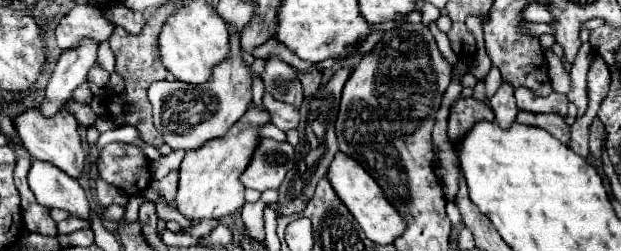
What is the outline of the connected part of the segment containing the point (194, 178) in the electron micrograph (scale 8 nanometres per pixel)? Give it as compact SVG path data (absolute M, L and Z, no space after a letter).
M250 104L250 110L236 126L230 128L230 132L224 138L210 140L208 146L202 146L194 152L186 152L182 166L180 166L180 184L176 194L178 210L194 220L200 222L204 218L222 218L228 214L234 214L244 206L244 184L240 182L240 174L246 170L246 166L252 160L252 154L258 146L258 140L262 136L258 134L258 128L262 124L270 122L270 114L264 108L258 108Z

